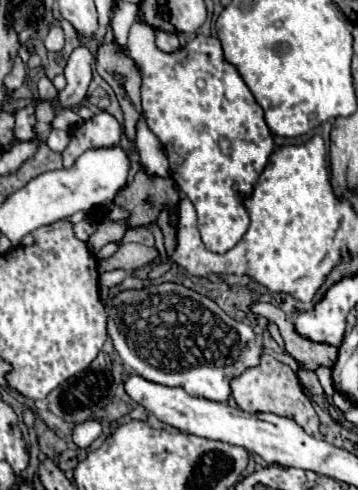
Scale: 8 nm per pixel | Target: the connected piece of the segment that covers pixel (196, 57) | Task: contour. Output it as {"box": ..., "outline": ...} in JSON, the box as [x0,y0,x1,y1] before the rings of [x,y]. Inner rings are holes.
{"box":[129,26,275,254],"outline":[[[131,26],[129,54],[141,68],[143,112],[149,128],[165,148],[171,178],[197,210],[203,244],[211,252],[223,254],[249,228],[243,200],[251,196],[275,146],[263,110],[237,70],[223,58],[221,42],[215,36],[197,36],[181,50],[167,54],[155,46],[151,28],[133,32]],[[221,138],[231,142],[227,156],[219,148]]]}

